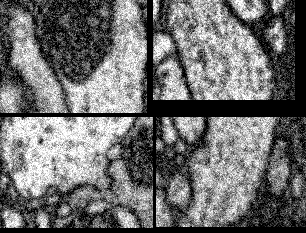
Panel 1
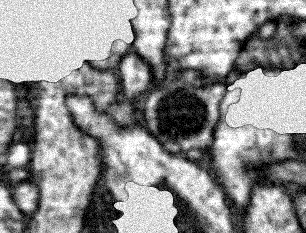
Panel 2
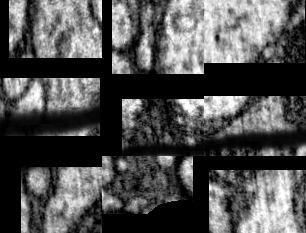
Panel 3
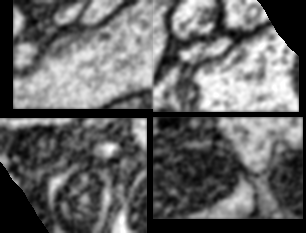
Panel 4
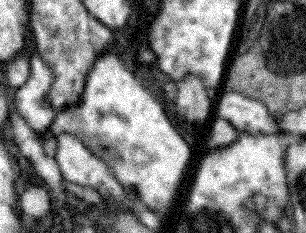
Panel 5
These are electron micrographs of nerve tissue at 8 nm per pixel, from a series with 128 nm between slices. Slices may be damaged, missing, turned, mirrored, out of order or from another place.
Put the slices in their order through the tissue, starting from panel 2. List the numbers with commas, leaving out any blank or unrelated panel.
2, 4, 1, 3, 5

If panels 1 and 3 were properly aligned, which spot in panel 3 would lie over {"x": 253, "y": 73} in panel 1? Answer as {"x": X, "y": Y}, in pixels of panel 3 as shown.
{"x": 133, "y": 128}

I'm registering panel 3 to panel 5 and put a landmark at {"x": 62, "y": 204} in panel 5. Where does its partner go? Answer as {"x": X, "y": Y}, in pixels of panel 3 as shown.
{"x": 64, "y": 181}

